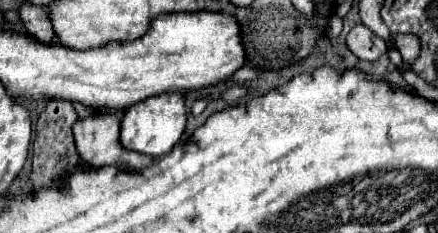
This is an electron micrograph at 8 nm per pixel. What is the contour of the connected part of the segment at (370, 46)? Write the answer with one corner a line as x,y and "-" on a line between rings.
356,24
346,34
346,46
360,60
368,60
368,62
378,60
388,50
388,44
380,36
376,36
370,28
366,28
364,24

